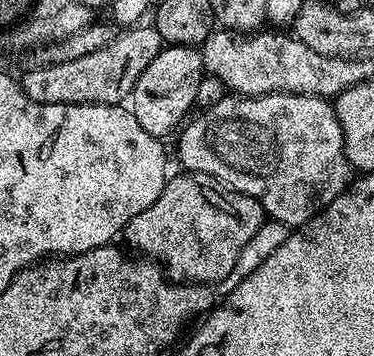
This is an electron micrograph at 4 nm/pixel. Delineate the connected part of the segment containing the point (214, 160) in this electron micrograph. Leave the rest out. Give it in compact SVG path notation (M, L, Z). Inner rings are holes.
M299 92L250 95L228 94L206 105L200 116L192 115L178 133L179 160L188 172L204 172L234 191L261 198L263 211L270 219L288 226L301 225L313 219L352 183L353 160L347 151L339 115L334 103L322 96L303 96Z

